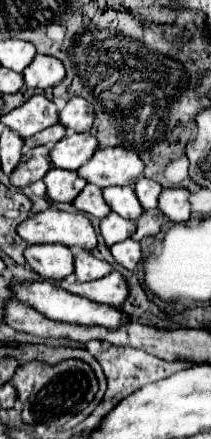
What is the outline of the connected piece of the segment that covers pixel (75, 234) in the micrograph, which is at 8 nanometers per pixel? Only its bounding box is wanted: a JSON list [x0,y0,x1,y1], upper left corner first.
[16,208,96,250]

